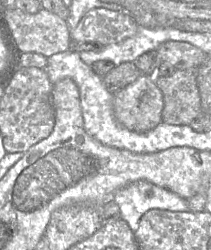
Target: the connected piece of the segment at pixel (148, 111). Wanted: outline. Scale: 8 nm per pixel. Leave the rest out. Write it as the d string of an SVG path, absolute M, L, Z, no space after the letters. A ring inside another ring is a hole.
M141 75L114 93L113 110L116 120L133 132L145 133L159 125L163 94L154 76Z

